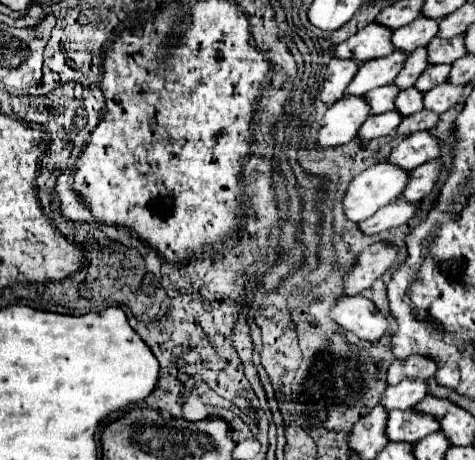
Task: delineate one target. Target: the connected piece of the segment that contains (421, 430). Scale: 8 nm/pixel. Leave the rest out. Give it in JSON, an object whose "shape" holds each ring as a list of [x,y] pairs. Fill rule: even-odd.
{"shape":[[[391,411],[387,417],[387,441],[391,443],[417,443],[419,439],[439,431],[439,421],[431,415],[407,411]]]}

